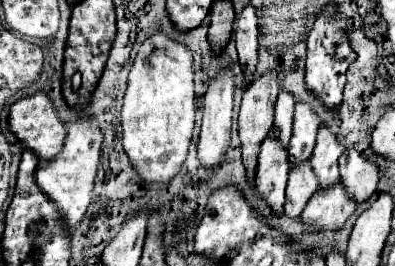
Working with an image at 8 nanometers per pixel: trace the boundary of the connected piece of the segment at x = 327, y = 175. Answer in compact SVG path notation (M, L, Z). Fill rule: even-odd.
M320 125L316 147L310 157L312 169L318 175L320 187L328 187L340 181L338 159L342 153L344 153L344 147L340 145L338 137L334 137L334 133L326 125Z

